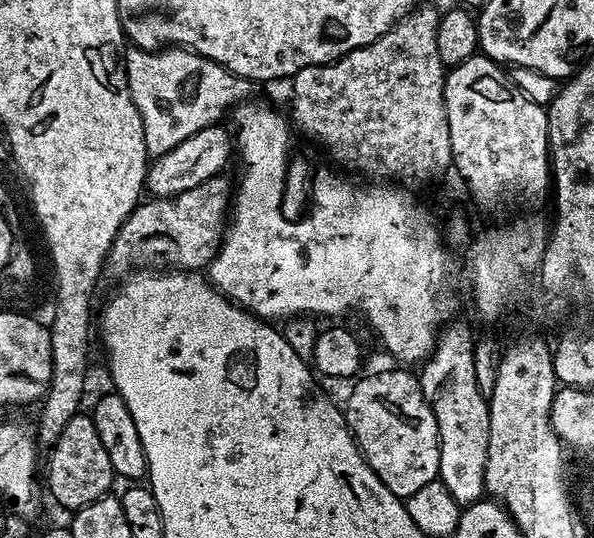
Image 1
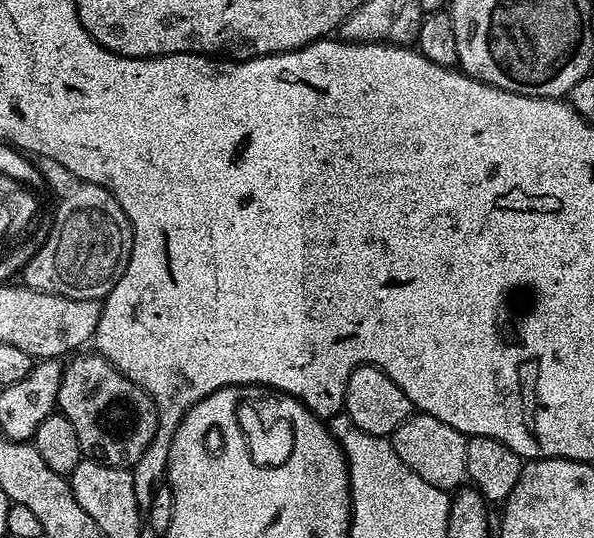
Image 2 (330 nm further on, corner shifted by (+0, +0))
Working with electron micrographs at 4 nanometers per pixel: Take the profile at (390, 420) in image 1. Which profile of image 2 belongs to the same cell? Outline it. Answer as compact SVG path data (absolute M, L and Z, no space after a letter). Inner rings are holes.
M413 414L398 426L391 437L394 454L418 474L418 478L430 482L430 486L438 486L443 492L451 493L465 483L466 446L468 440L461 432L454 430L454 426L446 426L446 422L438 422L438 418L423 414Z

